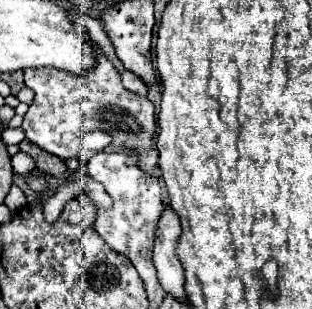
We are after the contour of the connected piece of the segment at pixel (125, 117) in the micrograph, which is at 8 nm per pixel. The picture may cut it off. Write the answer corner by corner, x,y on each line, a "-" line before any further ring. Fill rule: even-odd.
104,55
98,57
96,69
82,77
70,77
58,69
46,67
46,69
24,69
24,81
36,93
34,103
30,105
28,113
24,115
24,123
22,123
26,137
34,145
38,145
40,149
44,149
52,155
58,155
60,159
72,159
72,157
76,157
76,151
80,149
80,141
88,131
112,131
114,143
122,143
122,147
130,149
140,159
140,169
150,177
158,177
158,181
162,183
160,169
158,169
158,151
156,151
154,103
146,97
140,97
140,95
128,91
122,85
120,73
114,69
114,65

